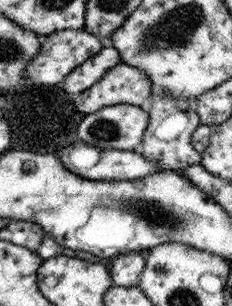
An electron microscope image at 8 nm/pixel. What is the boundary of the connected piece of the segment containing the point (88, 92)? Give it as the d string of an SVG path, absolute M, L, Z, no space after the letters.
M122 62L110 67L102 78L71 96L75 109L85 115L96 112L103 106L134 105L148 113L152 83L148 75Z

